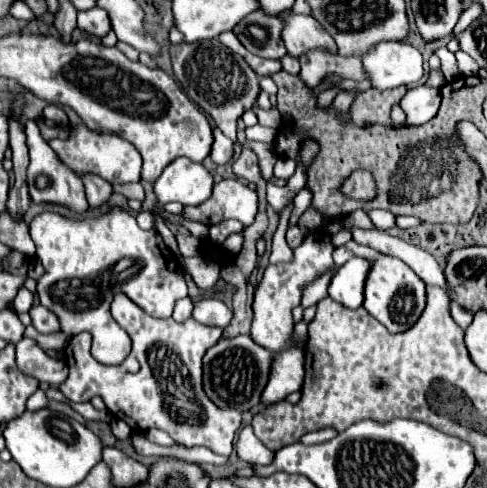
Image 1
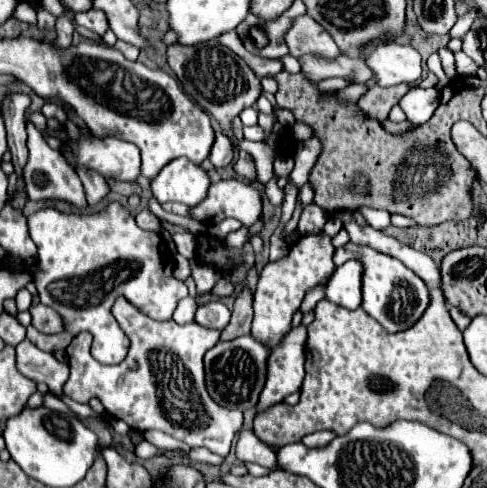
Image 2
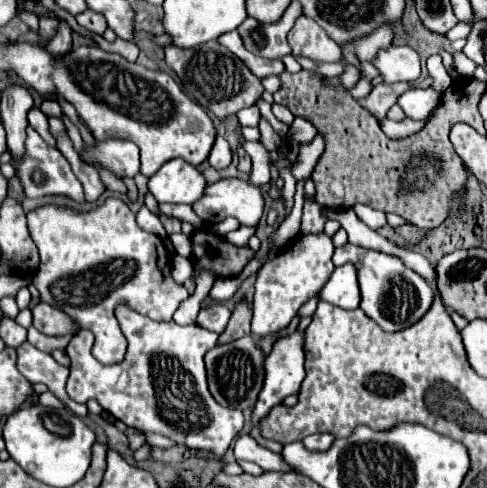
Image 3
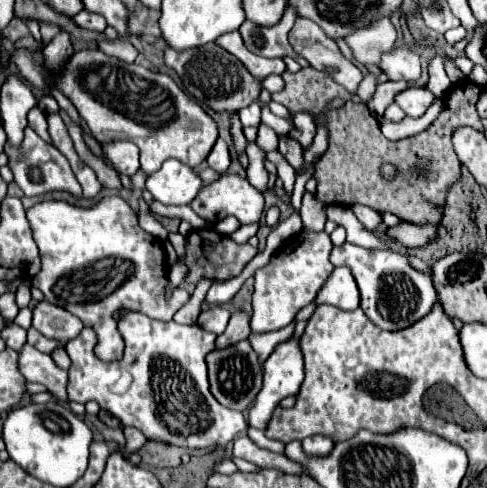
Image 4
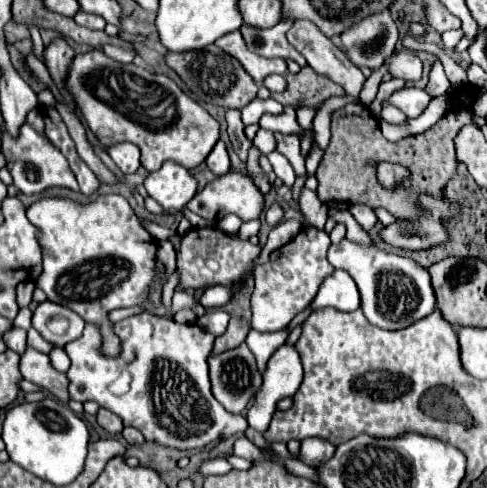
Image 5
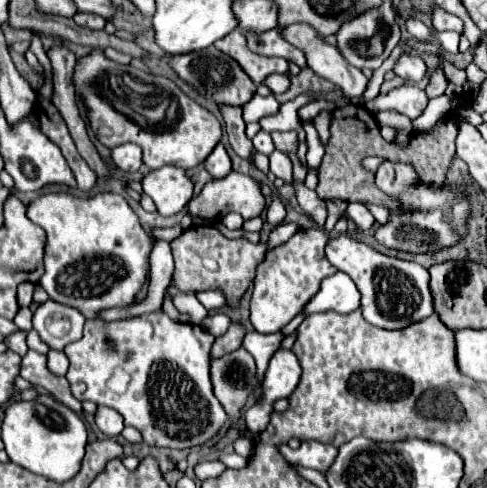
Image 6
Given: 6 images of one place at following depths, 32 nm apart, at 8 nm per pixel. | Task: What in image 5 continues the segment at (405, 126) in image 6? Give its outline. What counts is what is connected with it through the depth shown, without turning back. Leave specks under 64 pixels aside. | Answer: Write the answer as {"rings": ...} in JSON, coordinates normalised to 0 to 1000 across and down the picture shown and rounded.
{"rings":[[[797,217],[797,221],[789,221],[789,225],[780,230],[776,246],[780,246],[780,250],[797,250],[797,254],[834,254],[838,242],[834,242],[817,221]]]}

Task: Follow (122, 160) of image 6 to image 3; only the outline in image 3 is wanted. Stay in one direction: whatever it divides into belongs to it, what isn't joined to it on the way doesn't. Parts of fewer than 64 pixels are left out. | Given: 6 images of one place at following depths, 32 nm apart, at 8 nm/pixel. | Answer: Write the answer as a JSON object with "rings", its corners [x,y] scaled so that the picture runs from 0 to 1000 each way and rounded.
{"rings":[[[214,287],[197,291],[193,303],[177,299],[168,316],[172,332],[201,332],[214,344],[230,348],[238,361],[275,365],[287,348],[283,299],[255,287]]]}

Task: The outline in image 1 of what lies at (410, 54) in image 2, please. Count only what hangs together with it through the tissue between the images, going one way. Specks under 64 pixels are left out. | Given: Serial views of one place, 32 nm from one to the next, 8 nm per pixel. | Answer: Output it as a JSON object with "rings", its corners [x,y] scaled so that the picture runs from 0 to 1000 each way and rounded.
{"rings":[[[780,86],[743,115],[764,176],[797,184],[813,176],[850,176],[867,160],[862,107],[825,86]]]}

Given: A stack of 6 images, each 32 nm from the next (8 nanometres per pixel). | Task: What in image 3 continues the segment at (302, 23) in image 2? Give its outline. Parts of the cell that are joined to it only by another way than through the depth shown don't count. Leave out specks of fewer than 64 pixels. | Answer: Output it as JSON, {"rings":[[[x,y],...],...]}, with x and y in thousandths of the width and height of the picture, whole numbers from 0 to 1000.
{"rings":[[[616,33],[608,41],[604,57],[591,66],[591,90],[604,115],[628,115],[649,131],[702,127],[698,94],[641,37]]]}

